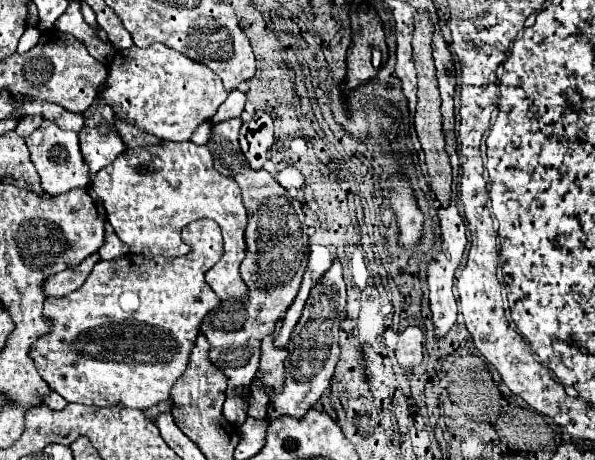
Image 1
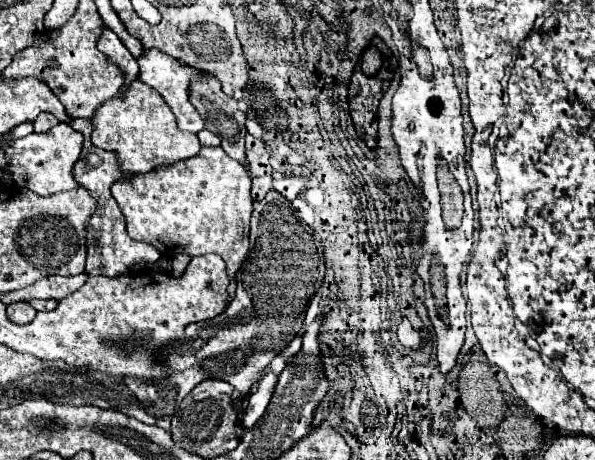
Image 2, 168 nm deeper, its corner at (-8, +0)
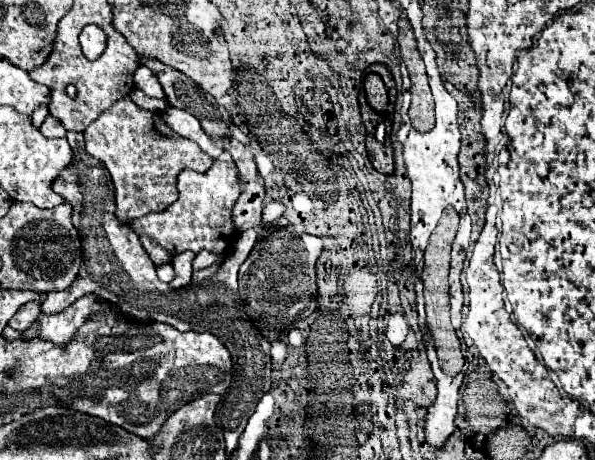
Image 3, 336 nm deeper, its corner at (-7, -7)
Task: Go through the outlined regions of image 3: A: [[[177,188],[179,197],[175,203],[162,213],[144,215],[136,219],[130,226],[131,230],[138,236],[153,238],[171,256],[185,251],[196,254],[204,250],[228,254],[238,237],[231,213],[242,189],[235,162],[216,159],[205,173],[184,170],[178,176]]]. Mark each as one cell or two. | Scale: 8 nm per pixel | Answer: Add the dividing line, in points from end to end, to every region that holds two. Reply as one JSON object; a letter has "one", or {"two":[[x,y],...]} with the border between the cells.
{"A":"one"}

